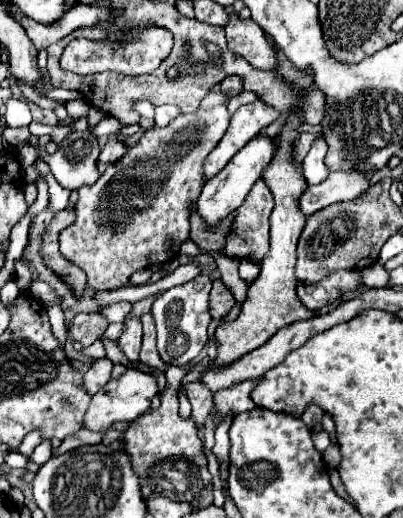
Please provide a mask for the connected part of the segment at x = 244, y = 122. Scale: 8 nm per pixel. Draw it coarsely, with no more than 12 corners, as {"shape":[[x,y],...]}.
{"shape":[[265,102],[241,106],[205,160],[213,178],[281,114]]}

